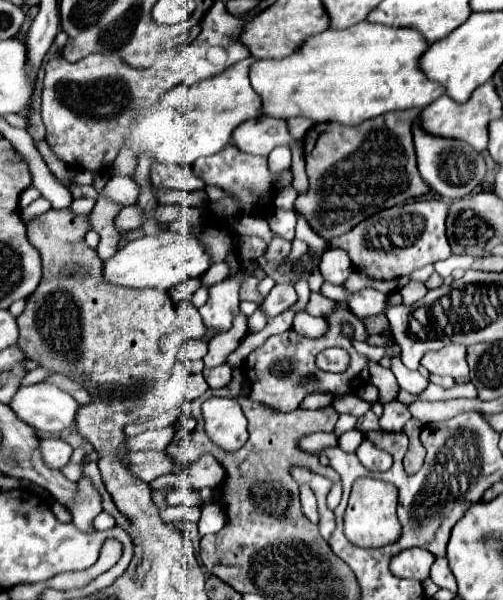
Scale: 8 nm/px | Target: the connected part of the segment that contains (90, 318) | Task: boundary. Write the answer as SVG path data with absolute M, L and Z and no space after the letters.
M50 209L40 217L30 219L26 227L30 243L40 251L42 257L42 281L32 293L32 297L28 297L22 315L16 319L20 331L16 345L24 351L28 359L38 361L42 367L52 369L56 373L64 373L74 381L78 381L84 389L88 389L92 403L82 405L78 409L76 427L80 435L86 437L100 455L98 467L116 507L132 521L132 527L142 535L148 555L156 557L158 563L166 563L166 559L174 557L176 549L180 549L182 545L188 547L184 531L176 529L172 523L162 521L160 509L152 501L150 485L140 481L138 477L132 477L124 459L124 455L128 453L126 451L128 437L124 435L124 427L130 423L144 423L148 419L154 419L162 411L160 395L156 391L156 381L154 381L154 365L160 359L160 351L152 349L150 345L152 341L142 337L142 331L160 331L158 313L140 313L140 293L148 293L148 289L128 289L104 281L102 259L96 255L94 249L90 249L84 243L84 235L90 231L88 215L76 215L70 209L64 211Z

